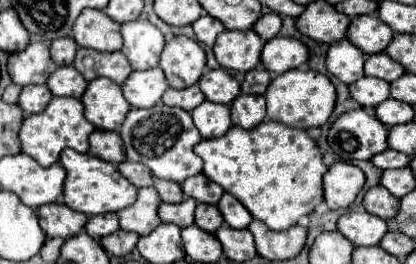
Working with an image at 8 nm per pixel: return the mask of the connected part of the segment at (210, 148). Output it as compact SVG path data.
M265 120L251 130L243 130L239 126L231 126L227 134L219 138L201 140L195 146L195 154L203 160L203 174L217 182L225 192L233 194L253 218L265 222L271 230L287 230L305 214L311 214L313 208L323 200L321 178L327 172L327 166L321 160L321 152L317 144L309 138L305 130L289 128L279 122Z

